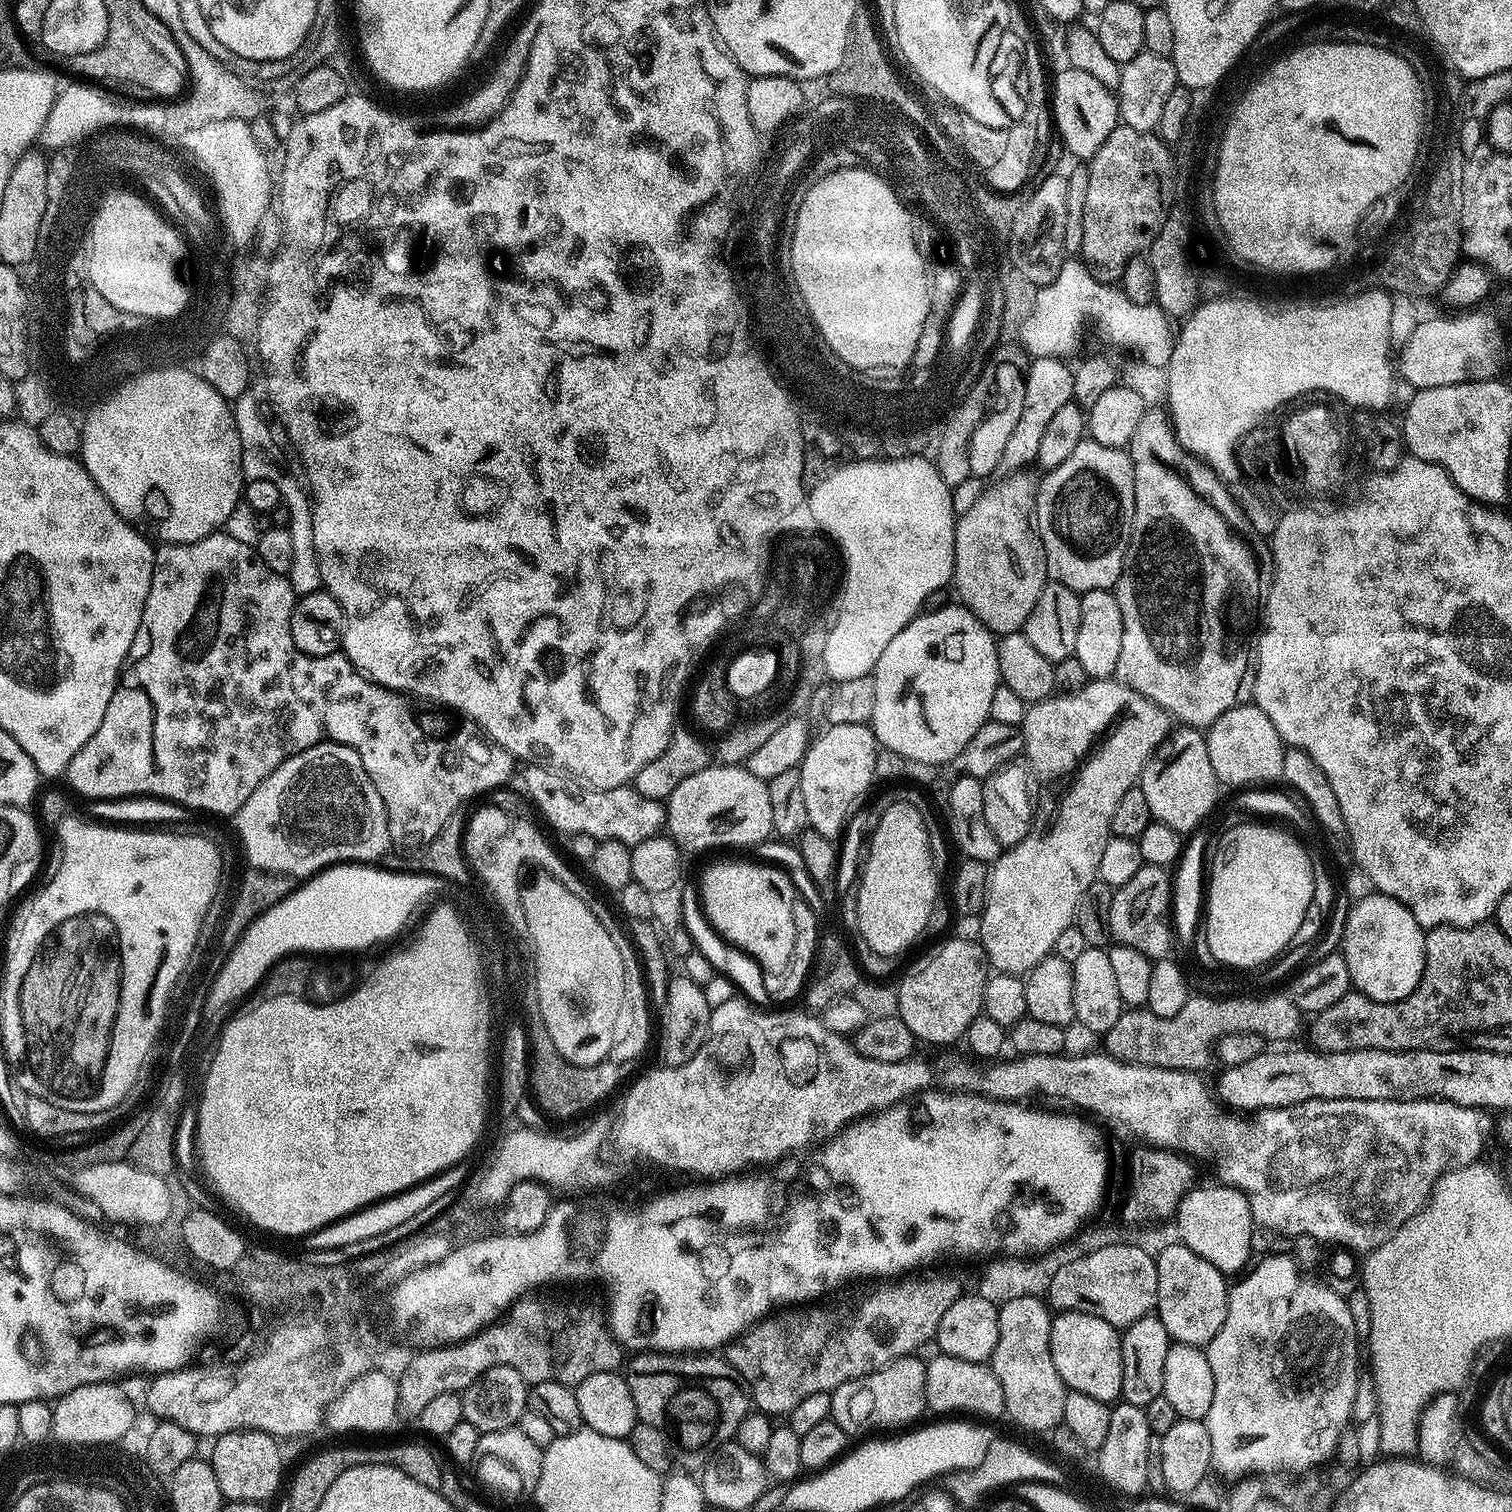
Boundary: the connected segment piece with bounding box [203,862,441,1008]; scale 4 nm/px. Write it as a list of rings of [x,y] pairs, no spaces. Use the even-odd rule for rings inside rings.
[[[349,862],[326,868],[317,872],[315,876],[305,879],[295,892],[289,894],[282,902],[270,906],[263,914],[251,924],[243,934],[240,941],[231,945],[224,965],[216,972],[212,985],[206,989],[203,1008],[220,1008],[220,1004],[228,1004],[232,996],[240,996],[244,988],[252,988],[256,984],[256,976],[264,976],[264,968],[268,968],[268,960],[272,956],[280,956],[280,952],[288,952],[288,948],[363,948],[371,949],[373,946],[383,945],[390,941],[390,933],[396,932],[396,924],[412,912],[412,904],[424,896],[424,892],[432,892],[441,877],[431,874],[413,872],[387,872],[380,866],[365,866],[360,862]]]

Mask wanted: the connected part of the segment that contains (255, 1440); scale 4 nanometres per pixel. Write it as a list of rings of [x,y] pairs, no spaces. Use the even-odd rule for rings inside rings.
[[[247,1428],[237,1432],[227,1432],[215,1437],[210,1455],[214,1478],[222,1490],[225,1501],[255,1500],[268,1502],[268,1499],[280,1488],[280,1479],[284,1476],[284,1460],[280,1457],[277,1437],[268,1432],[259,1432],[256,1428]]]

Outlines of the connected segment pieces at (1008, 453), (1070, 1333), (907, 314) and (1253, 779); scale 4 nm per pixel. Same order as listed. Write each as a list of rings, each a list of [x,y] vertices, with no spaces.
[[[1037,356],[1031,361],[1032,365],[1027,366],[1025,375],[1025,405],[1022,408],[1021,418],[1018,424],[1011,431],[1010,438],[1007,439],[1006,446],[1003,449],[999,471],[1004,474],[1015,474],[1021,470],[1027,469],[1028,463],[1035,461],[1040,454],[1042,446],[1042,434],[1046,434],[1046,430],[1050,426],[1050,418],[1054,418],[1054,414],[1058,414],[1058,410],[1062,410],[1062,406],[1073,403],[1072,391],[1074,390],[1074,378],[1072,377],[1073,369],[1067,368],[1063,359],[1055,356]]]
[[[1056,1312],[1050,1326],[1050,1354],[1065,1388],[1105,1402],[1119,1401],[1122,1390],[1120,1337],[1113,1324],[1094,1314]]]
[[[840,172],[840,176],[832,176],[832,180],[824,180],[820,188],[810,186],[809,192],[802,198],[801,208],[797,212],[797,224],[794,226],[792,273],[812,320],[819,322],[820,327],[824,329],[823,335],[831,341],[831,349],[836,348],[845,361],[864,366],[866,364],[898,364],[908,359],[926,310],[924,272],[921,271],[920,257],[916,256],[916,248],[912,248],[912,232],[908,228],[908,216],[904,216],[904,208],[900,208],[900,204],[892,200],[892,192],[888,192],[888,188],[884,188],[884,184],[876,180],[876,176],[868,176],[868,172]]]
[[[1255,702],[1239,704],[1226,710],[1226,714],[1208,725],[1206,739],[1210,766],[1214,766],[1214,774],[1221,785],[1233,784],[1234,789],[1240,790],[1245,786],[1267,785],[1267,780],[1281,779],[1286,745],[1280,739],[1278,730],[1274,730],[1274,722],[1266,718]]]

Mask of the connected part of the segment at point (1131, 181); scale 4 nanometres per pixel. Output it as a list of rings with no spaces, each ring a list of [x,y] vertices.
[[[1123,123],[1090,157],[1090,163],[1087,165],[1090,182],[1086,189],[1086,210],[1082,214],[1082,246],[1079,255],[1097,280],[1119,281],[1130,261],[1147,253],[1154,240],[1158,238],[1156,228],[1160,228],[1160,216],[1164,216],[1164,212],[1160,212],[1159,198],[1173,169],[1175,169],[1173,149],[1156,132],[1134,130]]]

